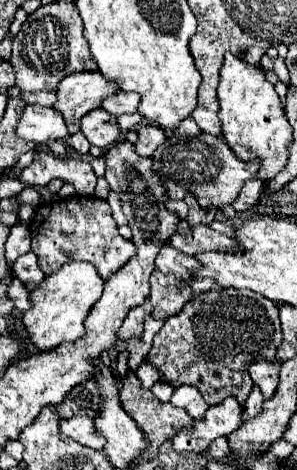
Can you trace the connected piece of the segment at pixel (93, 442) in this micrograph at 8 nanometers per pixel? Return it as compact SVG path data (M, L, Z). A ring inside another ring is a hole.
M74 417L74 419L62 419L60 421L60 431L68 437L72 437L74 441L92 447L92 449L104 449L106 439L100 435L100 431L96 431L94 421L90 417Z

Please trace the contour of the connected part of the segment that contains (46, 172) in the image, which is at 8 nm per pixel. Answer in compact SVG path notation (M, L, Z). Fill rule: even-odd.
M48 151L36 153L32 165L24 167L18 179L24 187L46 187L52 179L64 179L74 183L78 195L94 195L96 187L96 173L86 159L60 159Z

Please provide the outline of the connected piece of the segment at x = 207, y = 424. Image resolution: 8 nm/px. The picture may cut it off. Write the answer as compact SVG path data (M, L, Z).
M228 397L216 407L210 407L202 421L196 421L196 425L192 425L190 429L182 429L180 433L176 433L176 439L172 439L174 451L204 453L214 439L228 437L242 425L242 413L244 409L236 397Z

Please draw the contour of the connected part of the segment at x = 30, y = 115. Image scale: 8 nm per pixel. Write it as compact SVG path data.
M28 105L24 109L16 133L18 137L34 143L48 143L56 139L62 141L70 135L60 111L42 105Z

